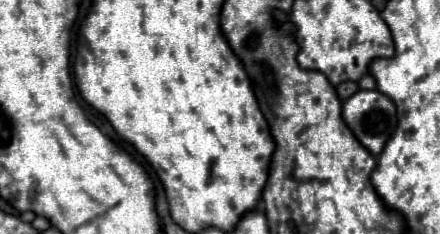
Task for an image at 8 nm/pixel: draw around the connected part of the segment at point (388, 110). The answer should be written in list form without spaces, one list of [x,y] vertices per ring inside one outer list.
[[[358,90],[342,106],[342,118],[354,136],[378,156],[396,132],[396,104],[378,90]]]

